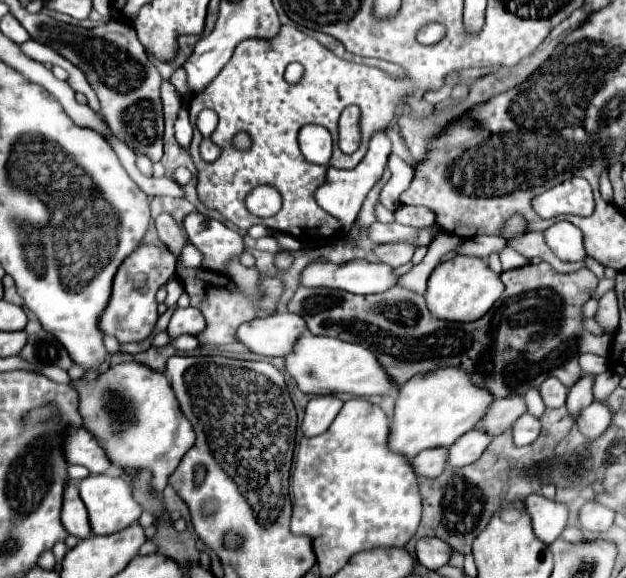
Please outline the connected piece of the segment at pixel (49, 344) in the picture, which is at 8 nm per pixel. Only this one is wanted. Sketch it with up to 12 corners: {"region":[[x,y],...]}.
{"region":[[38,321],[24,327],[28,343],[18,357],[30,365],[68,369],[72,359]]}

